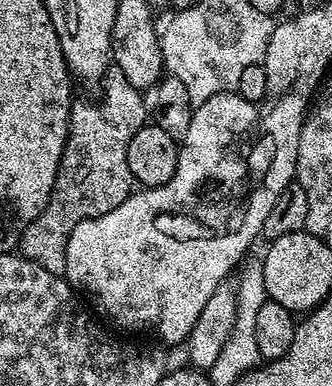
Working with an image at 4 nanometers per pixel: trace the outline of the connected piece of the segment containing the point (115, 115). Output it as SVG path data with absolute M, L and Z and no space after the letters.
M116 67L107 69L100 79L100 85L102 85L102 98L99 101L75 100L71 104L70 133L66 137L66 146L62 152L50 202L44 207L41 215L22 232L21 256L34 261L55 275L65 274L68 235L72 235L76 223L84 223L84 219L108 215L108 211L120 207L120 203L124 203L124 199L130 197L136 185L132 171L128 167L128 147L133 133L147 124L147 102L146 105L142 102L143 94L136 87L132 87L132 83L128 83L128 79L124 79L124 71L120 71Z

